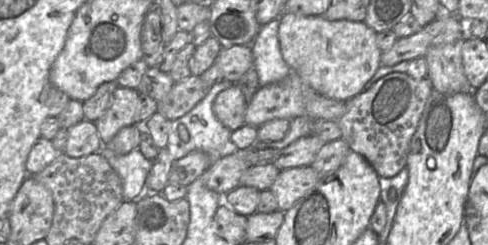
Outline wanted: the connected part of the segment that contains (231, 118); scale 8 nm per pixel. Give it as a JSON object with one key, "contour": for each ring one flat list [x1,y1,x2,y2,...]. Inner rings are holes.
{"contour":[[237,84,221,91,214,100,213,112,216,118,233,131,245,124,248,101]]}

